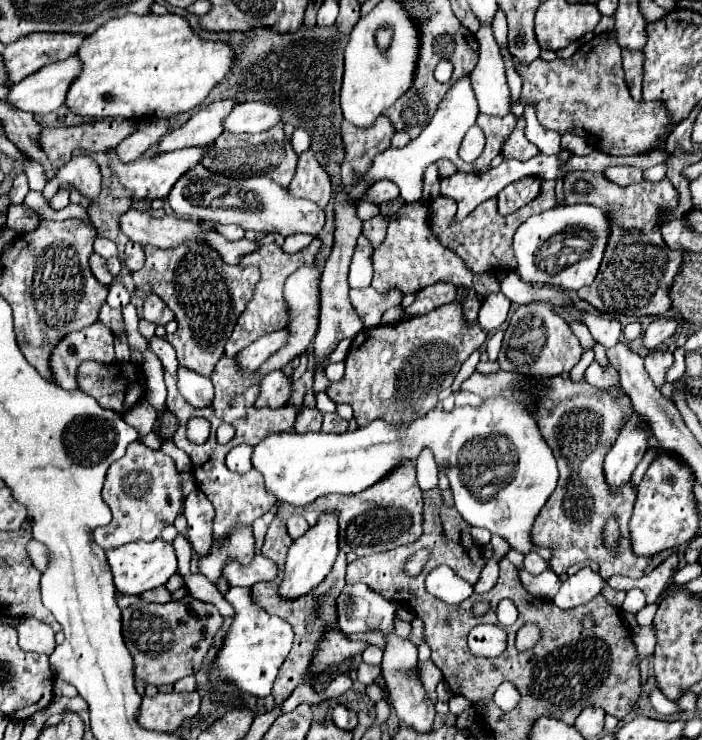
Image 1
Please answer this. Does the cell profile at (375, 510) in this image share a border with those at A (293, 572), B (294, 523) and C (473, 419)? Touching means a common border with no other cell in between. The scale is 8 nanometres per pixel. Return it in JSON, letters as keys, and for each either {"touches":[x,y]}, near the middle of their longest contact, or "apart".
{"A":{"touches":[336,525]},"B":{"touches":[299,516]},"C":{"touches":[343,493]}}

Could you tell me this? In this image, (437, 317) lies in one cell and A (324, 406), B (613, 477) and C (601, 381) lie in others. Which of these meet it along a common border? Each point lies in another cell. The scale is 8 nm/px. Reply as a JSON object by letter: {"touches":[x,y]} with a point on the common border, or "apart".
{"A":{"touches":[330,398]},"B":"apart","C":"apart"}

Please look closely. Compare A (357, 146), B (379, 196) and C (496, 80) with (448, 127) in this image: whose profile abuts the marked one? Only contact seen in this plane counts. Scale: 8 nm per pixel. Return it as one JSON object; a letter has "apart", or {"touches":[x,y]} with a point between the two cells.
{"A":{"touches":[369,167]},"B":{"touches":[382,180]},"C":{"touches":[474,94]}}

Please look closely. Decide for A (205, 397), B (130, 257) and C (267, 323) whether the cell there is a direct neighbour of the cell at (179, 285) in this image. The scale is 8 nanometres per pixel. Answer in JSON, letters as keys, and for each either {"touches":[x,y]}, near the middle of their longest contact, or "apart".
{"A":{"touches":[195,372]},"B":{"touches":[144,260]},"C":{"touches":[247,303]}}

